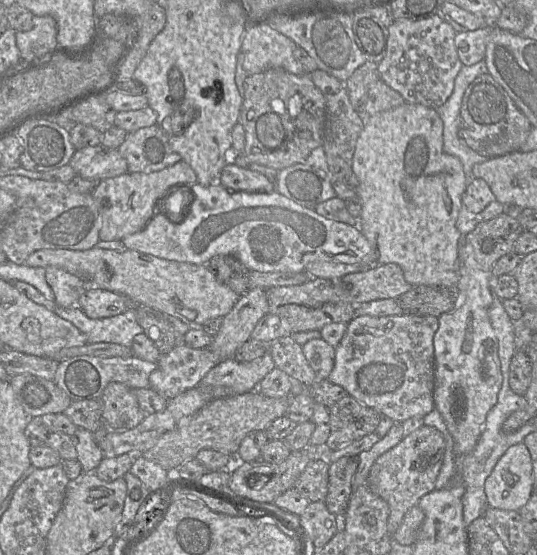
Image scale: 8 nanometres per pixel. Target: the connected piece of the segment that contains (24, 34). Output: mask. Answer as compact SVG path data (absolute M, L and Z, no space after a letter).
M33 16L29 30L16 31L20 60L30 60L58 48L57 24L53 17Z

